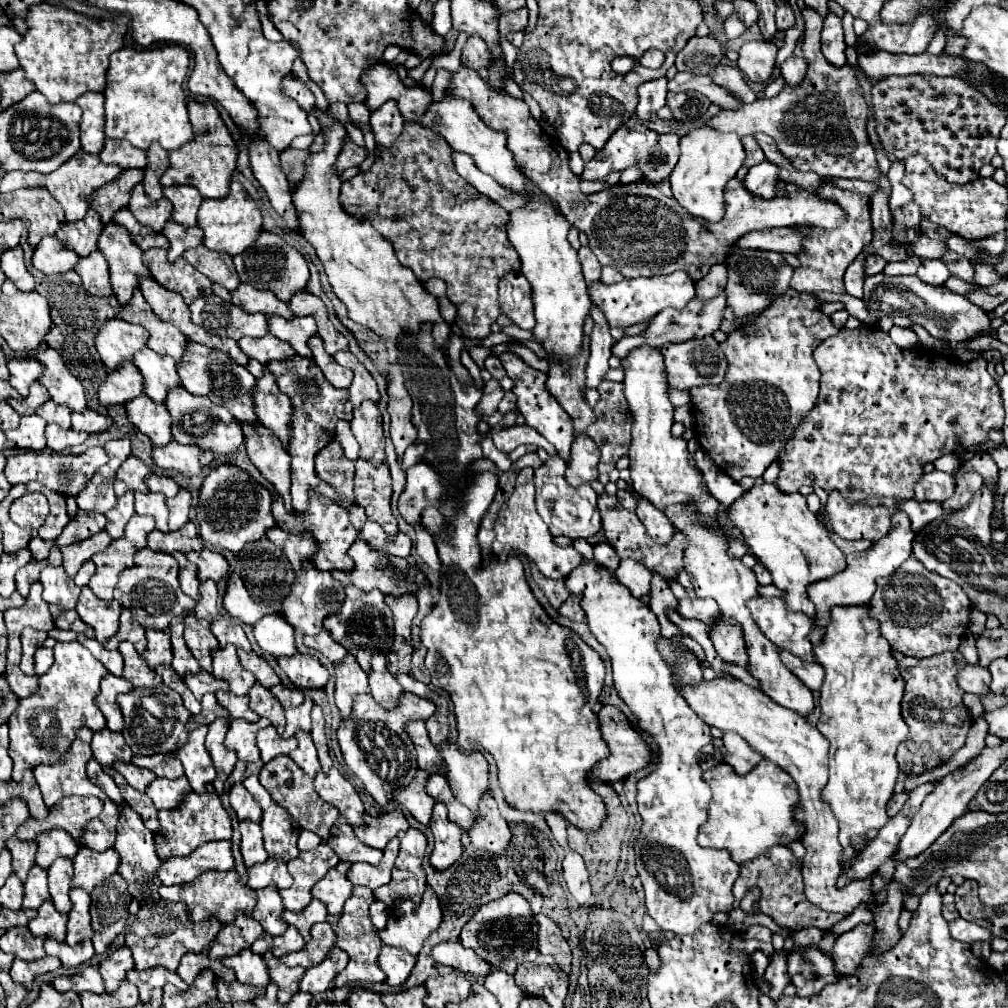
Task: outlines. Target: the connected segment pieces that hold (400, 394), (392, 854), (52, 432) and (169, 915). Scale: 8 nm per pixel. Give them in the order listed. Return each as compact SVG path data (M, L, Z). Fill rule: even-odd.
M393 363L389 365L389 403L387 411L391 415L391 439L395 445L395 451L403 455L403 451L415 443L415 427L411 425L411 397L403 385L401 377L401 365Z
M393 837L385 849L383 849L383 859L379 865L369 865L369 863L355 863L347 871L347 879L353 885L365 885L371 889L377 889L381 885L387 885L391 881L391 869L395 863L399 851L399 839Z
M51 423L45 427L45 437L47 437L47 447L53 451L63 451L65 447L71 445L81 445L89 435L87 433L77 433L73 429L61 429L59 425Z
M159 899L155 905L143 905L137 913L137 919L141 923L141 933L137 929L129 929L125 935L125 943L133 953L133 961L135 961L135 969L143 971L143 969L151 969L151 967L165 967L169 971L175 971L181 957L187 953L207 953L207 945L215 939L215 935L221 929L221 923L215 917L207 917L201 923L191 923L189 913L187 913L187 905L183 905L183 901L179 903L171 903L165 899ZM161 921L171 921L171 931L169 933L159 933L159 925Z

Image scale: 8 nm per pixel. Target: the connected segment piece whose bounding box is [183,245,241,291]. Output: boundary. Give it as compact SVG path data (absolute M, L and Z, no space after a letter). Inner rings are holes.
M203 245L189 249L187 253L183 253L183 257L195 265L195 269L199 269L203 275L207 275L211 281L223 285L229 291L235 291L239 281L239 275L233 267L233 259L231 255L223 253L223 251L211 251L205 249Z

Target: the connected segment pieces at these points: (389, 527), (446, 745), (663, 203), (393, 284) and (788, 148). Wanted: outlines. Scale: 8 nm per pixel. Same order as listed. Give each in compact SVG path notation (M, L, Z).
M355 461L355 501L367 511L371 521L377 521L387 533L397 531L397 521L391 513L391 475L387 463L371 465L369 461Z
M449 741L437 745L437 749L445 759L447 781L451 785L453 795L475 813L479 797L489 789L489 779L487 779L489 767L485 757L479 751L461 753L457 745Z
M461 67L459 71L451 73L451 81L449 81L449 87L445 91L451 97L471 101L473 109L477 111L477 115L481 117L481 121L487 127L491 127L491 129L505 129L507 131L507 147L515 155L515 159L521 165L523 173L529 179L533 179L533 183L559 205L559 211L567 217L571 227L587 233L589 247L597 255L599 263L615 267L627 279L641 277L641 275L651 277L651 275L669 275L673 271L687 271L693 281L699 281L699 279L703 279L709 273L711 265L725 261L725 257L731 251L733 243L739 237L743 237L743 233L749 233L753 229L765 229L765 227L791 227L791 225L797 225L797 223L813 223L813 225L823 227L823 229L835 229L835 225L839 225L839 221L847 219L847 215L843 215L843 209L839 209L839 205L829 203L829 201L819 201L819 197L813 191L783 193L783 195L777 195L771 201L765 201L765 199L751 197L745 191L743 181L739 181L735 177L735 179L731 179L727 183L727 189L725 189L725 217L723 217L723 221L711 225L707 221L699 221L697 217L687 215L685 219L681 219L681 229L675 229L675 199L673 199L673 193L671 193L667 183L661 183L661 185L645 185L645 183L615 185L613 189L599 191L595 195L585 195L579 189L579 179L569 169L569 153L563 149L563 145L559 145L559 141L555 137L547 135L533 121L525 101L513 99L507 93L505 95L493 95L493 91L489 91L487 83L479 77L479 73L469 69L469 67Z
M295 73L283 77L281 89L287 99L297 101L303 111L313 113L319 119L325 137L323 149L307 157L305 175L295 185L291 195L299 217L299 233L315 247L335 295L347 307L349 319L393 343L399 339L399 333L415 331L421 323L433 323L433 337L437 345L445 349L449 343L449 327L439 315L437 299L423 289L411 269L399 263L393 245L383 235L379 235L369 221L345 213L339 203L341 179L335 171L335 163L343 149L343 141L347 139L345 125L339 123L331 113L319 111L315 107L315 95L301 79L295 77Z
M805 9L803 11L805 19L805 39L801 50L807 59L808 69L805 79L797 87L783 87L777 97L773 99L757 99L751 105L741 105L739 109L721 109L715 117L711 117L705 125L713 127L721 133L737 133L739 137L743 135L755 135L755 133L767 133L769 137L775 139L777 149L791 161L791 165L797 171L813 171L819 175L829 175L835 179L861 179L861 181L875 181L881 171L875 161L875 151L867 133L867 103L863 99L859 81L855 71L845 65L843 69L833 69L833 65L827 65L823 53L819 53L819 29L823 27L823 19L813 11Z

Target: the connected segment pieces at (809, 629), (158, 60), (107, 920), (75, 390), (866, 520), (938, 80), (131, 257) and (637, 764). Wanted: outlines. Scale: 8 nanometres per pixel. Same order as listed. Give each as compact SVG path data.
M755 597L755 599L747 601L747 607L749 607L755 623L759 625L759 629L763 631L763 635L769 641L773 641L777 647L783 647L783 649L795 653L797 657L815 661L813 648L821 642L824 631L816 628L814 621L805 613L791 613L785 609L783 599L765 599L765 597Z
M167 45L151 51L123 47L111 55L105 95L105 135L127 139L139 149L149 149L153 141L173 151L193 139L183 81L189 71L189 53L179 45Z
M113 873L103 885L91 891L91 927L95 953L103 955L111 941L125 929L127 907L131 903L127 883L119 873Z
M51 347L39 349L35 359L45 365L45 371L39 377L39 383L47 387L47 391L55 403L67 405L71 411L79 411L79 413L83 409L87 409L83 385L77 377L73 377L69 373L69 369L65 367L65 361L57 349L51 349Z
M835 493L829 495L829 517L833 529L843 539L869 539L877 541L887 533L891 521L883 509L863 509L863 505L855 505L855 509L847 509Z
M887 77L873 85L873 109L881 147L895 159L911 153L925 157L951 183L979 177L979 169L997 155L999 129L1005 113L981 91L957 77Z
M113 221L103 227L97 247L109 263L113 293L125 305L139 285L139 275L149 275L149 269L141 261L143 251L131 241L129 231Z
M603 705L597 713L597 719L599 719L599 729L603 733L603 739L607 741L609 745L609 757L599 761L593 769L591 769L591 777L595 779L601 779L605 783L611 783L611 781L619 781L623 777L627 777L629 773L637 771L637 769L643 769L647 767L649 759L651 759L651 749L647 747L647 743L643 741L643 737L629 725L629 721L625 719L625 715L613 707L613 705Z

